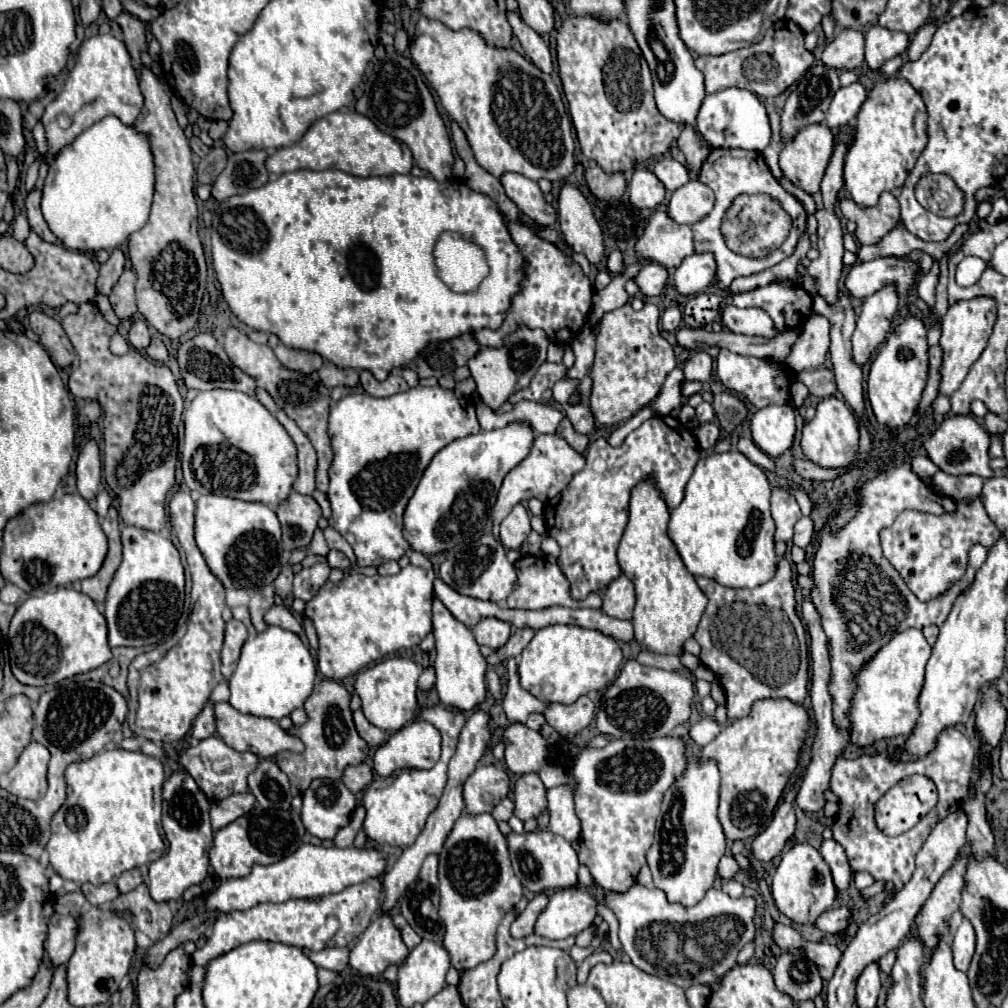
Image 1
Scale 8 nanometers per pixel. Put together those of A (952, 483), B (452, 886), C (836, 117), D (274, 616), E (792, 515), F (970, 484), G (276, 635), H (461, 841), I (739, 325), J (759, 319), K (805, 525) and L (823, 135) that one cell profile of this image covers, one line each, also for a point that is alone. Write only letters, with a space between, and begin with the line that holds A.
A F
B H
C
D
E
G
I J
K
L

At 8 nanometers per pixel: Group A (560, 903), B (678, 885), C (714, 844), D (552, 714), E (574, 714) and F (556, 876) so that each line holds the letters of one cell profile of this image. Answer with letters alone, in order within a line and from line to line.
A
B C
D E
F

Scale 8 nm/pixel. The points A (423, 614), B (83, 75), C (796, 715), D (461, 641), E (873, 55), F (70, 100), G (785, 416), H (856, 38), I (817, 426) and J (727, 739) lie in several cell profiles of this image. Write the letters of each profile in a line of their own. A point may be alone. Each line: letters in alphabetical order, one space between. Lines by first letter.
A
B F
C J
D
E
G
H
I

